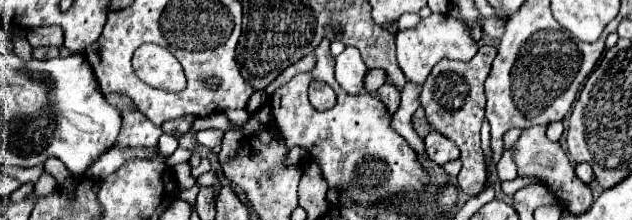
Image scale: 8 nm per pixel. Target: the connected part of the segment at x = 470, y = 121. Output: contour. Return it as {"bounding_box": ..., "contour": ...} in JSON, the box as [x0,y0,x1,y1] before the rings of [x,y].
{"bounding_box":[421,45,497,195],"contour":[[[481,45],[477,55],[471,61],[451,61],[441,59],[431,75],[427,77],[421,91],[421,105],[425,109],[429,125],[439,131],[443,137],[451,139],[461,149],[461,171],[457,175],[457,185],[467,195],[479,195],[487,185],[487,163],[485,155],[479,149],[479,131],[485,119],[485,89],[483,83],[489,75],[491,63],[497,49],[493,45]]]}

